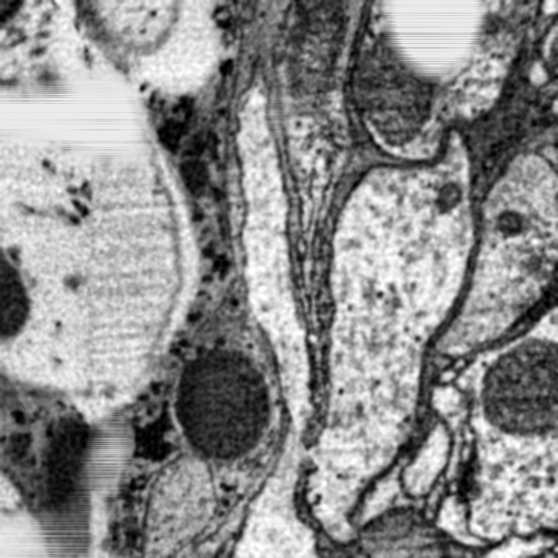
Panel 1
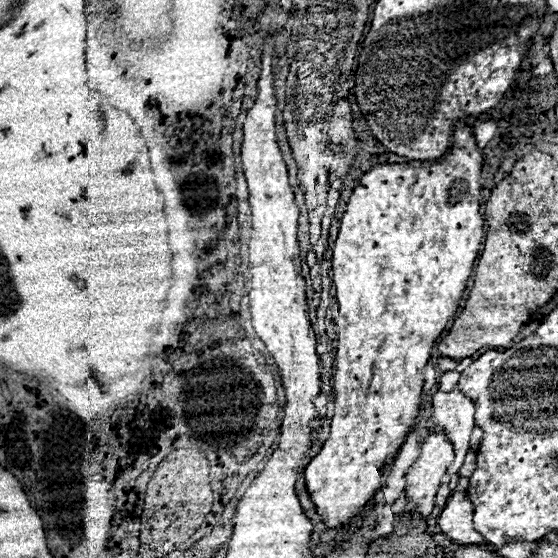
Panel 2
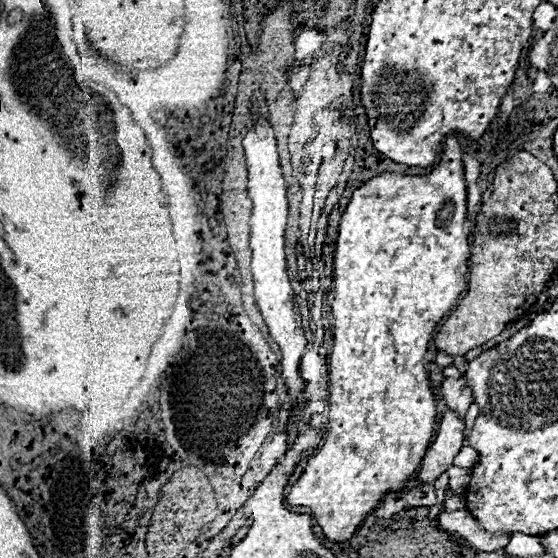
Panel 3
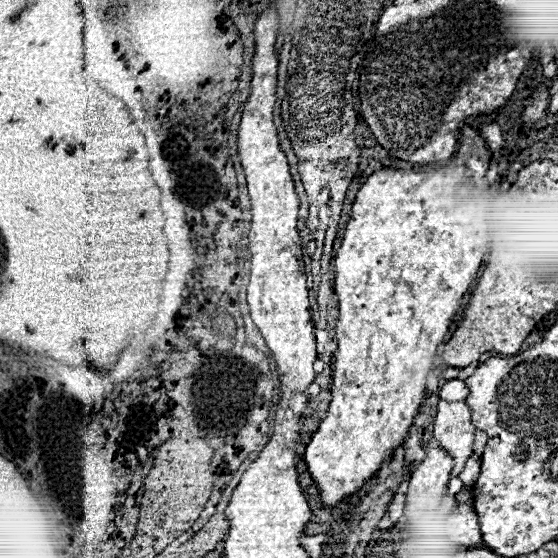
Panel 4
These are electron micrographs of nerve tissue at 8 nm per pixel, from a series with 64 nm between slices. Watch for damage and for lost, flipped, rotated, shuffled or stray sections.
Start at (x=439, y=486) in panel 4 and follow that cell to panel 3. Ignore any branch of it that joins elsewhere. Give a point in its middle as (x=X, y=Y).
(x=448, y=444)

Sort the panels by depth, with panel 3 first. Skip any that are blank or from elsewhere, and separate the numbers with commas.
3, 1, 2, 4

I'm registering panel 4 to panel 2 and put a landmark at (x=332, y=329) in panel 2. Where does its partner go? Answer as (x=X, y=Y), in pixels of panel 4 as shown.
(x=330, y=321)

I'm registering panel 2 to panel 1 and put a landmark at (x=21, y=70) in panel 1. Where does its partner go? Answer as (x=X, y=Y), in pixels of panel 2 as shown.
(x=17, y=69)

